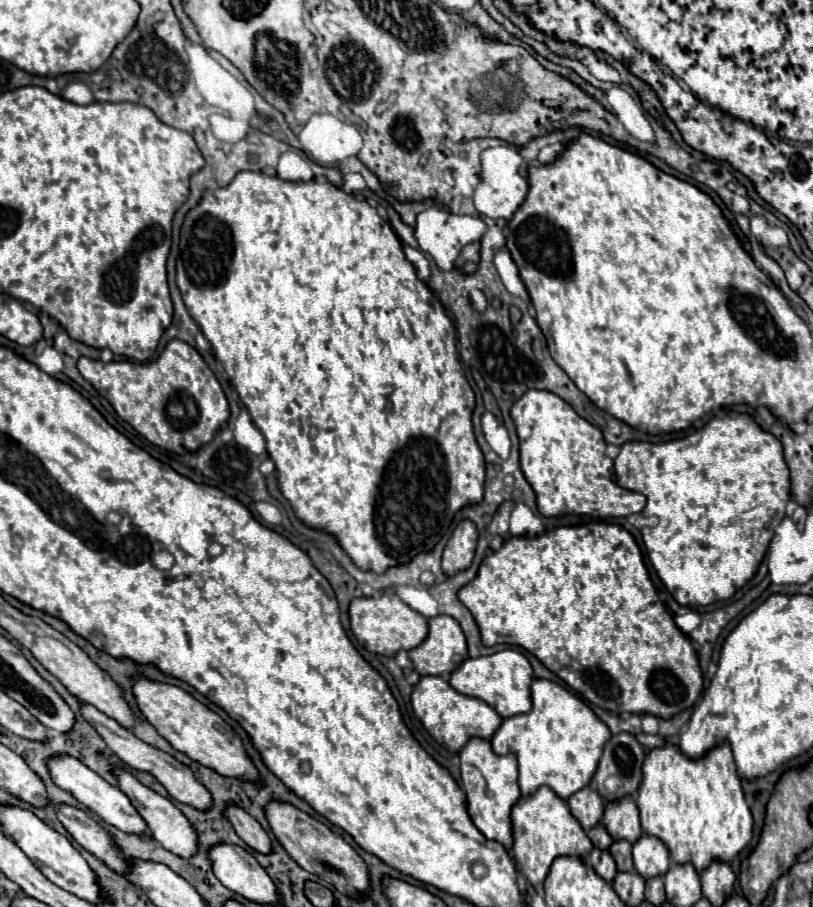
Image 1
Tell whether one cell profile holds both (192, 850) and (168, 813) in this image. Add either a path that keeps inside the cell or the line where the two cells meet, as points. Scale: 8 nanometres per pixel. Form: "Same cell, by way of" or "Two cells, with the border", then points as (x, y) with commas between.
Same cell, by way of (177, 831)

